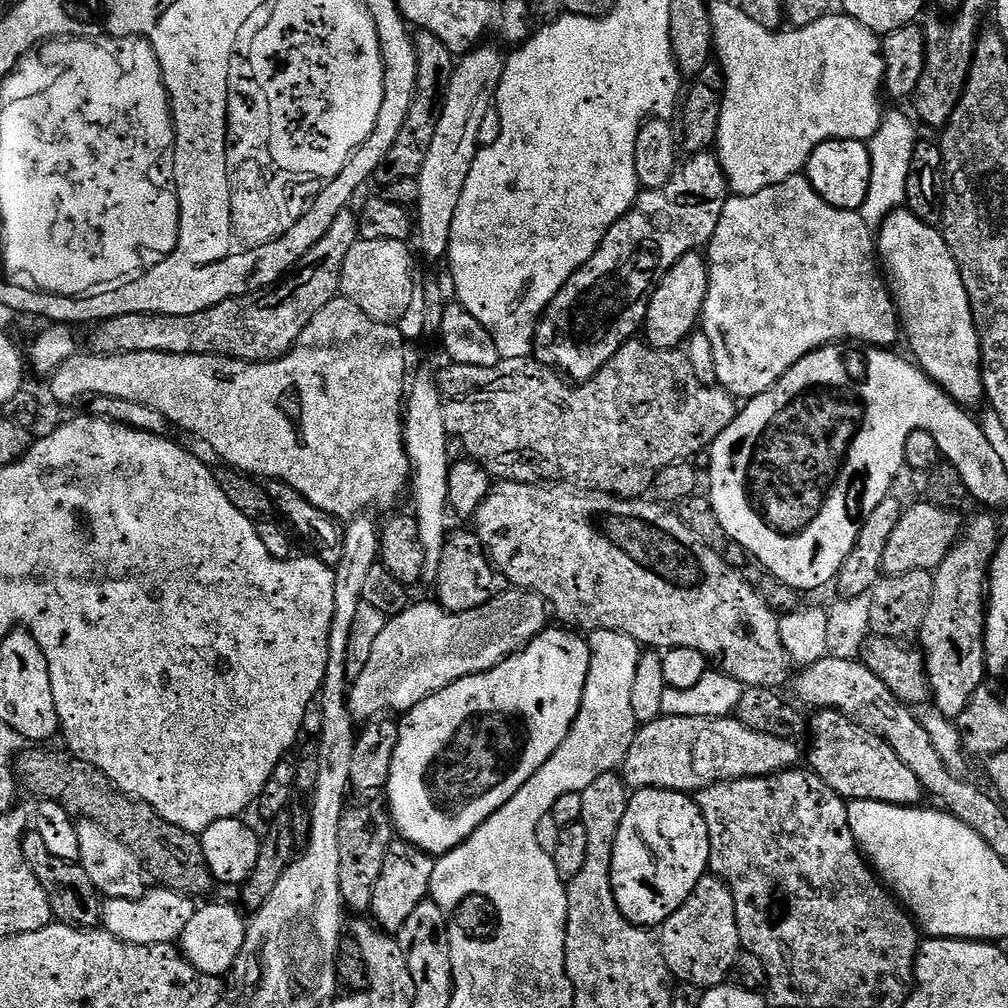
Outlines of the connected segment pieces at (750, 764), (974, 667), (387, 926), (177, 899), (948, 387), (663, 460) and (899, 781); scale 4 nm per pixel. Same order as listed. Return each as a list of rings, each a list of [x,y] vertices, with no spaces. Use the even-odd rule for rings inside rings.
[[[661,715],[637,731],[634,742],[626,754],[622,765],[622,777],[629,789],[661,788],[667,792],[695,794],[712,784],[724,780],[741,780],[751,776],[773,776],[776,772],[787,772],[795,769],[802,760],[800,748],[792,740],[783,740],[758,730],[750,730],[742,721],[735,718],[690,718],[689,716]]]
[[[995,515],[976,516],[972,521],[965,523],[962,535],[956,545],[946,554],[939,568],[935,569],[932,581],[932,601],[930,610],[926,610],[924,624],[920,627],[918,637],[919,647],[922,649],[924,666],[927,672],[928,686],[930,689],[931,703],[936,703],[936,708],[941,717],[957,718],[971,700],[971,696],[984,683],[983,660],[983,628],[982,622],[986,619],[986,585],[990,579],[992,559],[996,556],[996,548],[1002,539],[1000,528],[996,525]]]
[[[394,840],[385,854],[380,876],[374,886],[370,914],[374,923],[385,934],[399,934],[406,926],[406,918],[414,912],[424,899],[429,897],[435,859],[401,840]]]
[[[159,886],[145,891],[142,898],[137,900],[110,900],[105,899],[102,904],[102,928],[103,931],[110,933],[114,938],[118,938],[122,942],[130,942],[131,944],[170,944],[179,941],[181,933],[186,928],[186,922],[190,922],[190,918],[194,918],[198,904],[193,897],[183,896],[169,888]]]
[[[901,206],[895,212],[891,212],[884,220],[884,223],[879,225],[878,260],[882,265],[883,271],[886,273],[886,283],[892,294],[892,302],[896,306],[901,325],[906,329],[906,340],[908,336],[908,344],[912,347],[913,354],[911,353],[911,355],[914,357],[915,363],[928,375],[929,380],[933,380],[938,387],[943,388],[957,404],[969,406],[968,404],[976,404],[979,400],[983,401],[985,395],[984,380],[980,376],[980,335],[976,333],[976,323],[972,317],[972,303],[968,297],[966,286],[962,282],[962,274],[958,270],[956,260],[952,256],[952,251],[948,249],[948,243],[944,241],[943,231],[939,227],[922,222],[914,213],[908,211],[907,207]]]
[[[633,338],[622,345],[602,366],[602,370],[592,380],[586,380],[573,386],[561,373],[547,368],[534,358],[510,358],[500,360],[494,366],[479,368],[478,366],[466,366],[465,364],[449,363],[448,368],[438,372],[438,383],[440,385],[440,402],[442,404],[442,418],[446,422],[446,430],[453,441],[460,440],[467,455],[481,464],[488,471],[489,476],[499,478],[501,481],[516,480],[519,484],[539,484],[541,482],[563,482],[576,490],[586,492],[604,492],[608,496],[618,496],[622,500],[634,500],[643,497],[651,489],[655,476],[671,464],[680,461],[691,461],[695,452],[711,449],[712,443],[734,422],[738,414],[737,397],[732,396],[725,388],[719,386],[708,387],[698,382],[694,369],[688,357],[683,351],[675,348],[654,348],[647,342],[641,342]]]
[[[820,710],[816,716],[810,720],[810,732],[812,728],[812,753],[807,753],[806,760],[809,760],[811,771],[826,782],[845,801],[854,800],[877,800],[883,804],[903,804],[905,806],[916,806],[921,803],[920,799],[925,799],[924,787],[914,778],[913,772],[906,767],[906,762],[890,750],[890,746],[882,739],[878,738],[873,732],[867,732],[861,724],[855,724],[848,716],[843,716],[840,712],[831,710]]]

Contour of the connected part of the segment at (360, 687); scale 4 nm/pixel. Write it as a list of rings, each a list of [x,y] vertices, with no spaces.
[[[504,590],[490,602],[465,612],[450,612],[441,608],[439,603],[409,603],[408,609],[389,619],[387,626],[374,641],[374,650],[370,650],[370,660],[351,681],[347,689],[348,709],[356,722],[371,722],[383,717],[393,708],[397,714],[409,712],[436,692],[441,692],[454,681],[479,672],[489,672],[498,666],[507,656],[519,652],[530,643],[539,632],[550,624],[550,605],[536,592],[523,590]]]

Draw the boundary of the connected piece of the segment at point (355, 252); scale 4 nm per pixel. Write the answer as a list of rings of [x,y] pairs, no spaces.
[[[357,239],[342,262],[339,295],[354,302],[362,314],[374,322],[397,325],[410,307],[417,278],[412,277],[412,252],[403,240],[361,240]]]

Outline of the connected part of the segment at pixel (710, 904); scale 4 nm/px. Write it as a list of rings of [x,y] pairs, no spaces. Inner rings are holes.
[[[705,874],[698,882],[698,886],[694,886],[690,898],[686,898],[683,906],[671,918],[664,921],[659,929],[658,939],[666,966],[679,983],[693,984],[705,990],[717,988],[719,984],[725,983],[732,976],[732,967],[742,950],[734,898],[727,884],[718,876]]]

